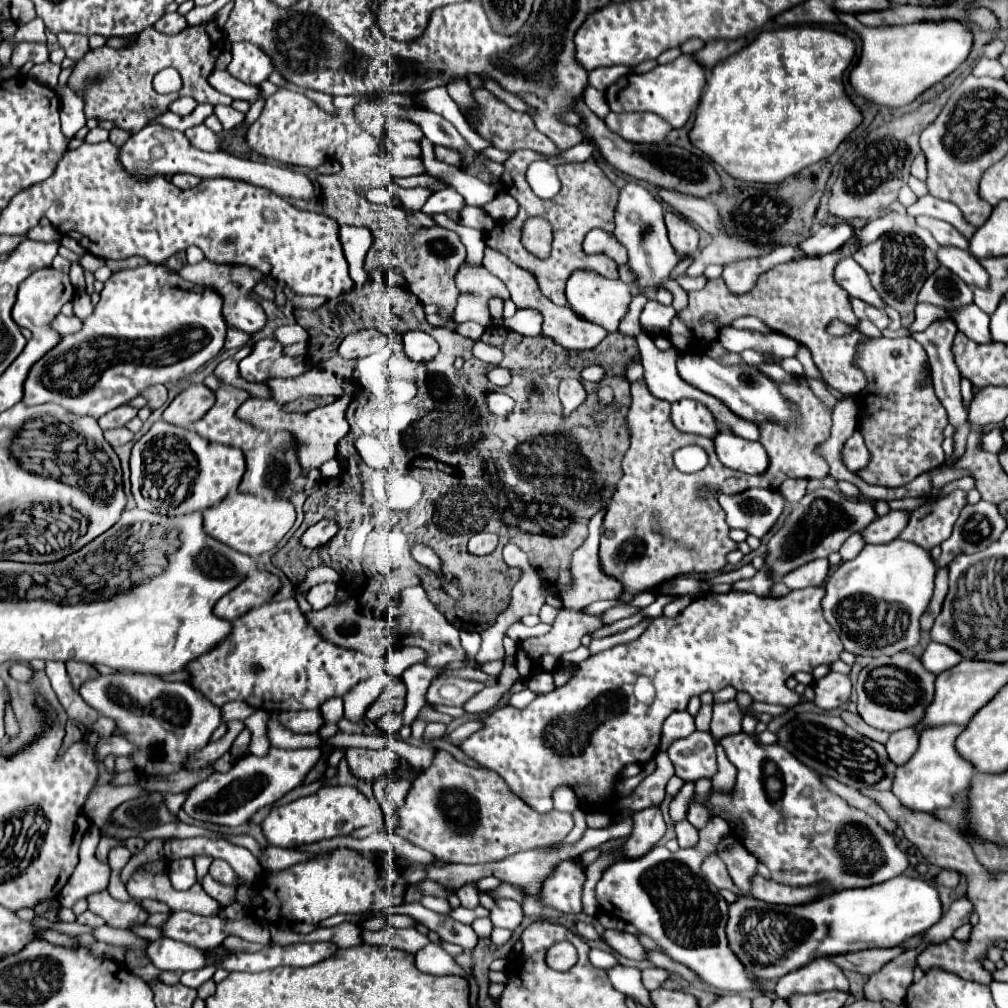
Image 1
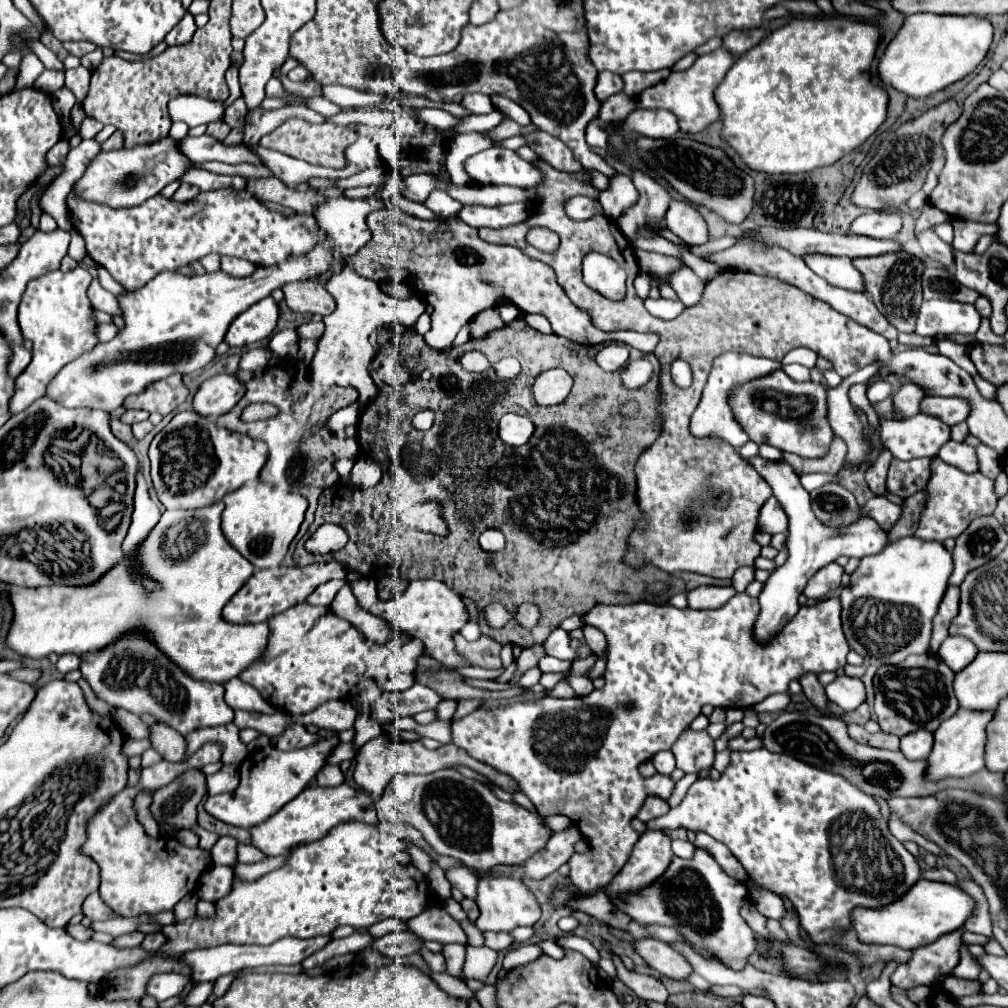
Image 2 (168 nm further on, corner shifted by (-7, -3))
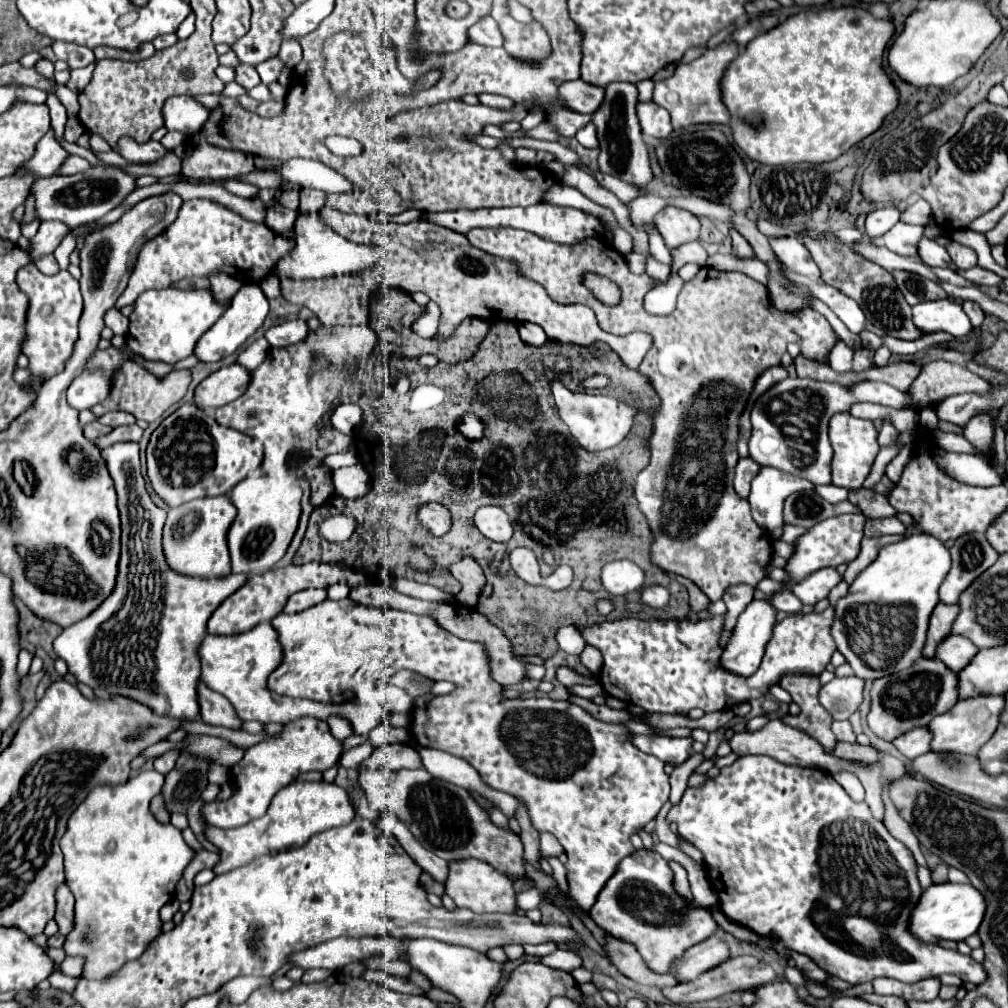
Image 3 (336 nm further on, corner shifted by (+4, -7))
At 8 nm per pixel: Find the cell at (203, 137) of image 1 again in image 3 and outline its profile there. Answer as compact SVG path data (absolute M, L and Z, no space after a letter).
M168 132L160 142L162 142L166 148L176 148L176 146L180 146L180 144L186 142L186 136L184 136L182 132Z

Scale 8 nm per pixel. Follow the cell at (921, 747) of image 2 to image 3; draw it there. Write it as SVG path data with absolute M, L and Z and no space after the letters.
M914 728L912 732L904 732L904 736L898 736L892 744L908 760L914 760L916 756L930 750L930 732L928 732L928 728Z

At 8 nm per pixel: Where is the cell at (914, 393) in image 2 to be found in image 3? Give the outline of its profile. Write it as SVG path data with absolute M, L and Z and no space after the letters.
M928 362L922 366L918 378L908 388L908 398L912 400L912 408L932 408L932 404L942 402L954 394L966 392L988 392L992 384L970 370L950 364L950 362Z

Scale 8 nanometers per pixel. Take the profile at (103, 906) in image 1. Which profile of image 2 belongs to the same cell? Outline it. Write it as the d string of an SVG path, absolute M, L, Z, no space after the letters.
M91 892L85 898L85 902L81 906L81 914L87 916L91 922L95 922L95 920L109 920L111 918L111 910L103 904L99 892Z

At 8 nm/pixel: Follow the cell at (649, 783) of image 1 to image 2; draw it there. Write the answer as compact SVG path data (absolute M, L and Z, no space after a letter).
M647 798L637 818L639 818L641 822L649 822L649 820L653 820L653 818L659 818L659 816L667 814L667 812L669 812L669 804L667 804L667 802L663 802L663 800L659 800L659 798Z

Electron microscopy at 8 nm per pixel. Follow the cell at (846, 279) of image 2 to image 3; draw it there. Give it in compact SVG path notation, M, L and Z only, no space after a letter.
M796 236L770 240L770 246L772 246L774 254L778 256L778 260L788 270L794 270L798 274L804 274L804 276L810 276L816 280L820 278L820 268L812 262L808 248L804 248L804 244L800 244L800 240Z

